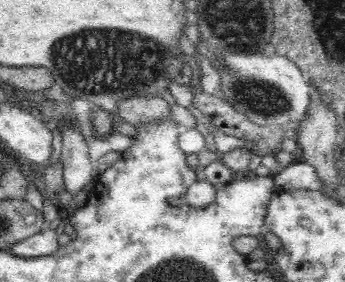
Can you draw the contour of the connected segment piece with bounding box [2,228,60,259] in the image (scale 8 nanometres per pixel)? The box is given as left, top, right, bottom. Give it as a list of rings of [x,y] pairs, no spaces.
[[[44,228],[38,234],[25,238],[22,242],[16,242],[12,246],[6,246],[2,250],[24,259],[48,256],[59,250],[58,236],[54,229]]]

